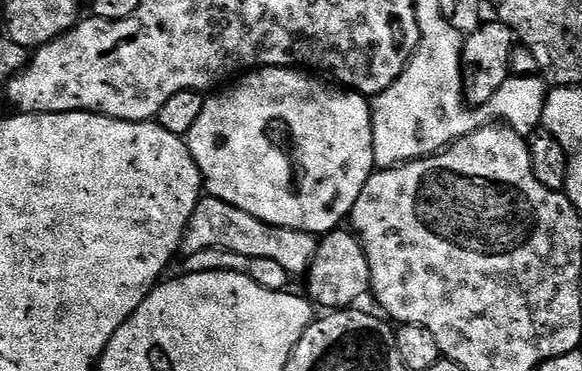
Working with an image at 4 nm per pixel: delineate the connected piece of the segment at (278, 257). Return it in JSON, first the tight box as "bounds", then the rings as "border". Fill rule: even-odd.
{"bounds":[180,195,317,278],"border":[[[205,195],[196,204],[196,213],[192,215],[184,241],[180,243],[180,252],[184,256],[193,256],[202,250],[226,250],[242,254],[247,260],[270,258],[273,262],[279,262],[288,271],[289,277],[296,278],[307,273],[317,243],[317,237],[311,231],[286,228],[283,223],[269,222],[254,214],[246,214],[246,210],[238,210],[238,206],[230,206],[230,202]]]}

